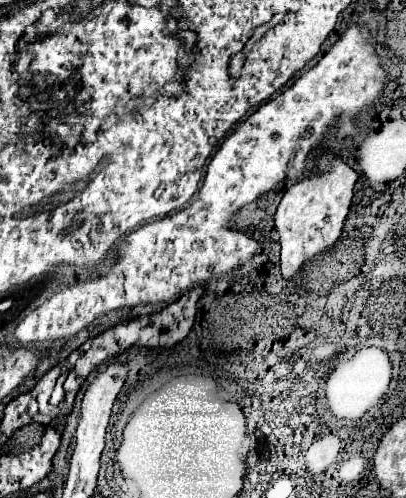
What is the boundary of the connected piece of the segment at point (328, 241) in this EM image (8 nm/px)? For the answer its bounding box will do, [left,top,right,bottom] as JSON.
[275,154,359,280]

